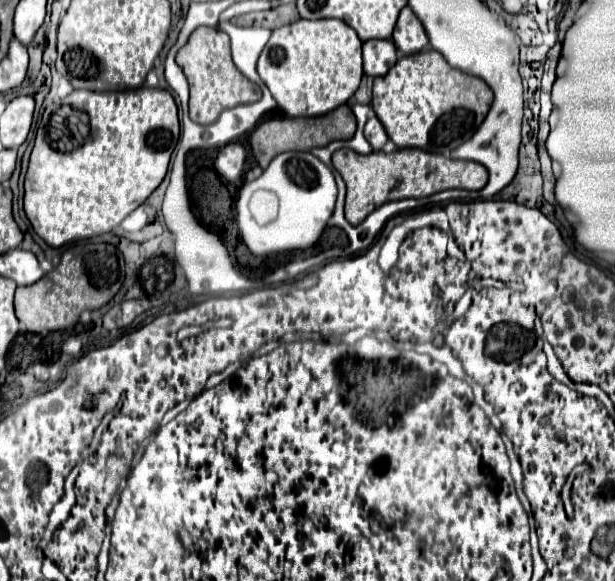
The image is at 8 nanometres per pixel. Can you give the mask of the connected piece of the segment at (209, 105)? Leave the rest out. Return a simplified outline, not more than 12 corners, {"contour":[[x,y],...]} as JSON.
{"contour":[[200,26],[178,50],[190,120],[260,100],[232,62],[230,38]]}

